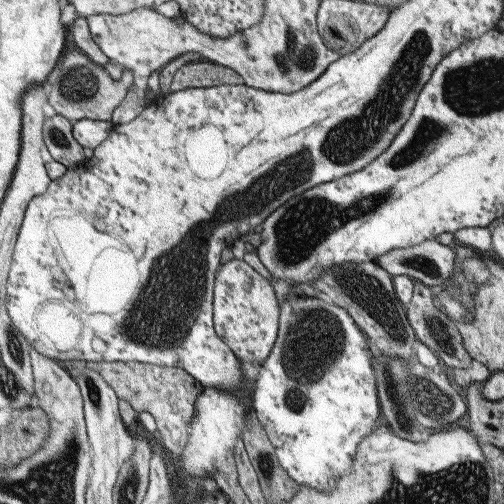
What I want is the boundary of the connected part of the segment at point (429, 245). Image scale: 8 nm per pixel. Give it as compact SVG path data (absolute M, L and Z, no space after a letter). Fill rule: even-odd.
M436 239L408 248L395 248L378 257L376 264L394 276L403 274L430 286L442 286L454 272L454 252Z

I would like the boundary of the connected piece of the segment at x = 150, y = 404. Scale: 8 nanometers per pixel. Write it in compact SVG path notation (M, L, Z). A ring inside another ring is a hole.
M104 360L87 362L87 367L101 374L119 398L129 402L138 414L150 412L158 426L163 442L162 446L173 453L182 454L187 444L186 438L196 410L195 404L198 395L204 389L203 384L200 384L188 371L180 367Z

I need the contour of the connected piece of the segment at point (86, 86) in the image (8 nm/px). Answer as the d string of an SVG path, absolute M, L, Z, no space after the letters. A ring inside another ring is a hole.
M84 52L66 54L48 79L51 103L55 105L57 114L65 116L70 122L83 119L110 121L110 116L114 115L115 108L121 105L132 85L126 84L126 80L114 82L98 63L94 64L90 58L86 58Z

